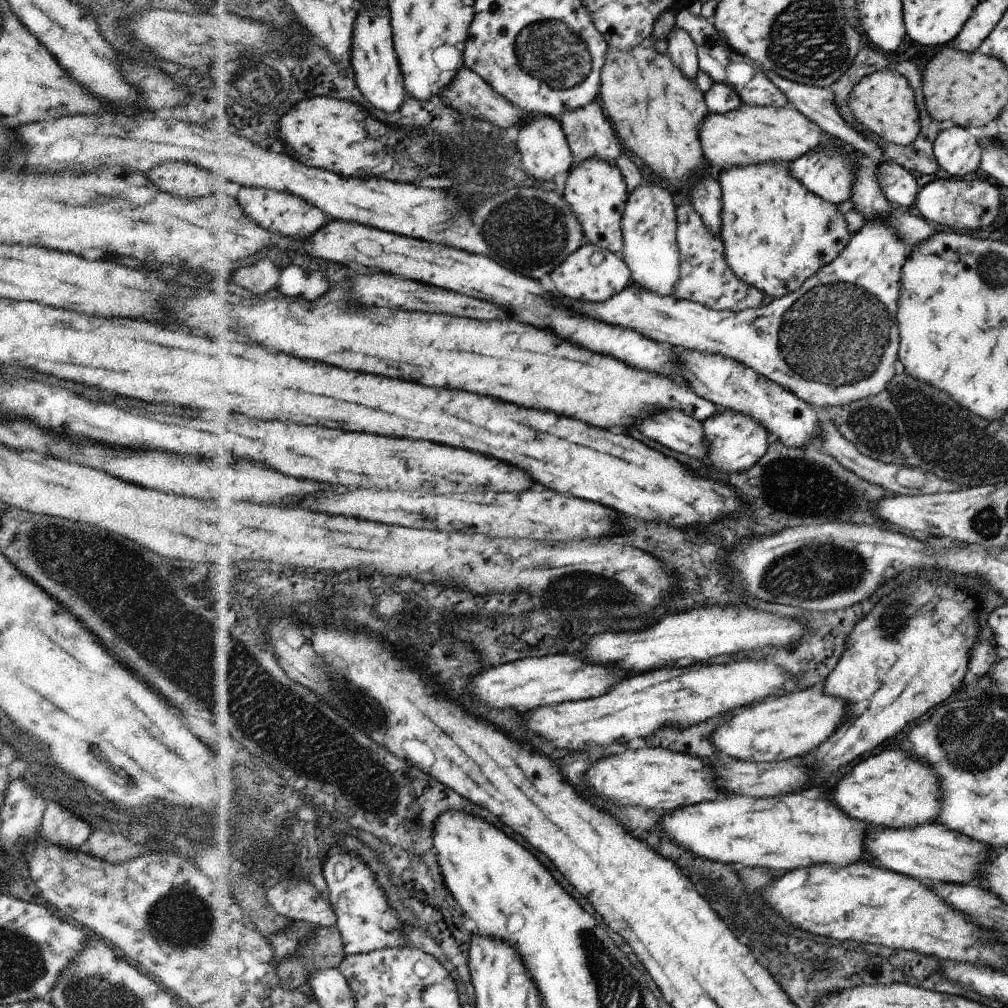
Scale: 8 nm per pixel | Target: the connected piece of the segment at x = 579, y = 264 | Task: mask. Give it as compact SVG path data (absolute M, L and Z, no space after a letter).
M591 243L580 246L579 250L576 250L567 261L562 262L550 274L560 295L578 302L590 302L590 304L606 302L614 297L616 292L620 294L632 284L631 277L630 268L623 262L619 254L603 250Z

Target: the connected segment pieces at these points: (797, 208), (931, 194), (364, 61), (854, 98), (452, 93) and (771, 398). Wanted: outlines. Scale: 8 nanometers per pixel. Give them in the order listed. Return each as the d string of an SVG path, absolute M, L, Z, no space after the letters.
M766 162L758 166L736 166L716 178L722 190L722 228L719 236L726 248L728 266L744 283L761 291L768 300L795 293L825 265L835 261L851 241L838 206L806 190L791 174L790 163Z
M945 177L926 184L918 192L916 207L920 215L952 230L973 230L990 226L1000 212L1000 192L986 180L952 180Z
M388 5L360 9L358 28L355 30L354 54L351 64L355 70L355 83L362 94L380 110L396 113L405 106L410 96L407 83L395 48L395 32Z
M894 69L877 71L862 78L850 94L849 108L867 130L873 131L892 144L910 145L919 137L922 129L913 89L908 80Z
M467 67L456 74L455 81L443 91L442 98L449 106L454 106L465 116L481 119L506 130L512 126L518 128L530 116L499 96L498 92L495 92L476 72Z
M674 348L684 362L680 362L683 381L702 399L710 400L720 410L730 410L755 419L767 428L771 439L790 447L804 448L812 439L818 439L820 428L817 413L798 395L778 383L761 376L751 367L724 358L720 354L704 354L696 350Z

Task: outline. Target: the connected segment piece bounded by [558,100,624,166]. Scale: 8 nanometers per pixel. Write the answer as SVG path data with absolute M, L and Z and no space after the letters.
M598 101L564 113L558 122L575 155L575 163L584 162L588 158L600 158L616 166L624 147L620 145L614 126Z

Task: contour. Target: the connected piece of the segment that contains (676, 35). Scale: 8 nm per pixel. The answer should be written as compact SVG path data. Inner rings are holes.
M675 25L667 37L667 54L671 57L672 63L680 68L680 71L688 79L694 79L699 70L697 58L697 47L692 38L682 28Z

